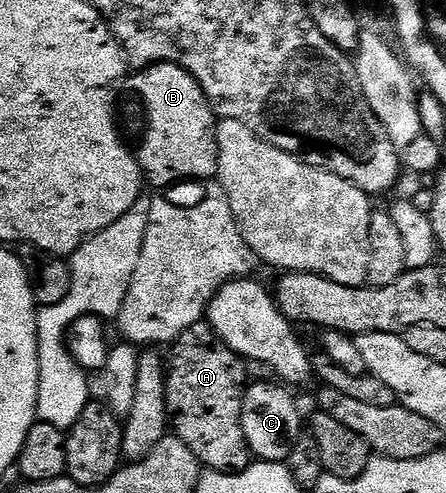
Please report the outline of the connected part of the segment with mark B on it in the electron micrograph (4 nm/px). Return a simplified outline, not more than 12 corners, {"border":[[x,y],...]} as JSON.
{"border":[[172,62],[132,74],[147,135],[144,179],[214,179],[217,119]]}

